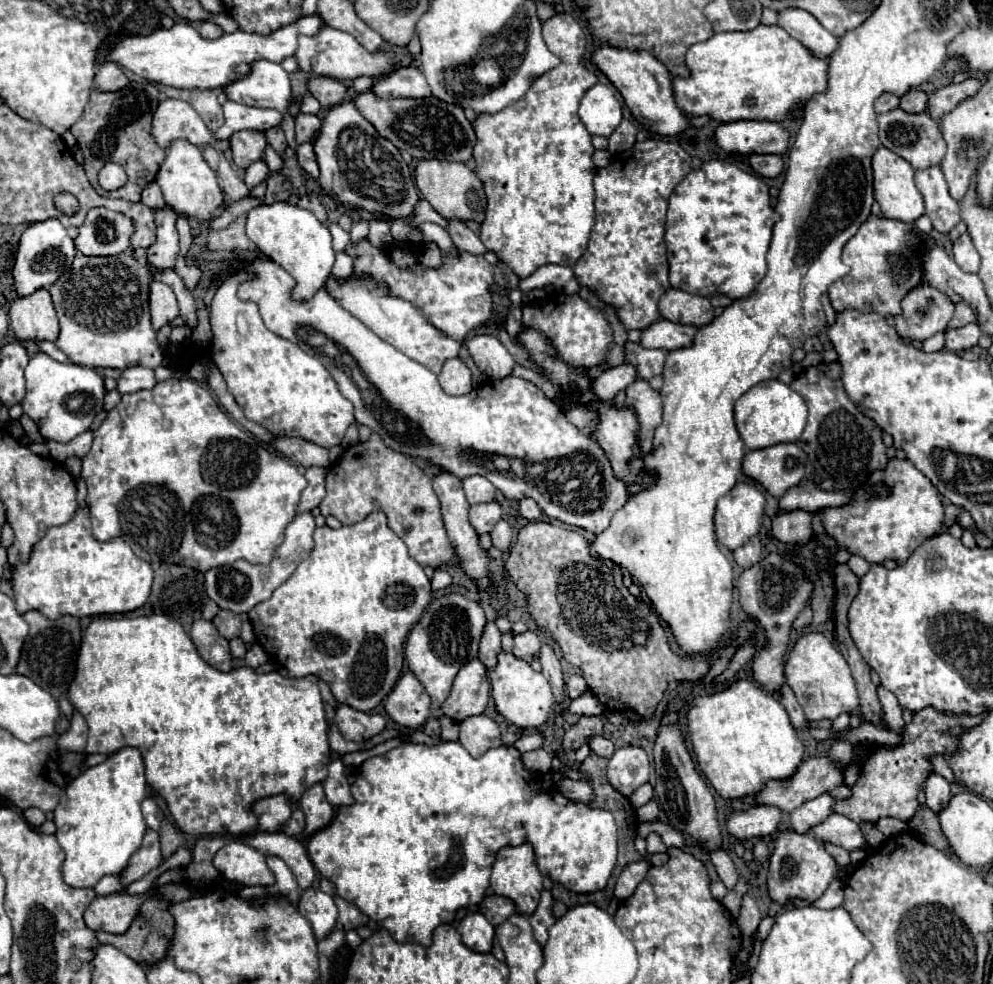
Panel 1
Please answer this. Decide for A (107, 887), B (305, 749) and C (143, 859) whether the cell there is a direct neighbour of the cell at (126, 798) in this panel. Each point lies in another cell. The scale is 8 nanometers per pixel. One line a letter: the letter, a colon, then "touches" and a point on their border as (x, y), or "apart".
A: touches (103, 877)
B: touches (142, 759)
C: touches (134, 852)

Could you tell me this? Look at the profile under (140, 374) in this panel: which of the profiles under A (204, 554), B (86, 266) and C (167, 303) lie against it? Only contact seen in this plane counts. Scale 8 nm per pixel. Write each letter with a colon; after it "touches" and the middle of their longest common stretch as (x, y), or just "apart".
A: touches (140, 389)
B: touches (138, 365)
C: apart

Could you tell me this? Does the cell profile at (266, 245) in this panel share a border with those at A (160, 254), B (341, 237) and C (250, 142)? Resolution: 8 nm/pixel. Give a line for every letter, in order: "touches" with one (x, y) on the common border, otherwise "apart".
A: apart
B: touches (331, 239)
C: apart

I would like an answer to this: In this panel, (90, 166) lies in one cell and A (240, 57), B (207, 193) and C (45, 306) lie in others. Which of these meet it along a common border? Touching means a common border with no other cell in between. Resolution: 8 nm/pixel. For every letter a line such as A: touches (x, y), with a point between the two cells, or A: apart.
A: touches (148, 80)
B: touches (160, 164)
C: apart

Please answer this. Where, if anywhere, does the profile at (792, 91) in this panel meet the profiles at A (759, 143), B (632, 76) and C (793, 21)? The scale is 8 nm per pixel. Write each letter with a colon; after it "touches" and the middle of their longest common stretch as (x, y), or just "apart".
A: touches (751, 119)
B: touches (674, 98)
C: touches (801, 43)

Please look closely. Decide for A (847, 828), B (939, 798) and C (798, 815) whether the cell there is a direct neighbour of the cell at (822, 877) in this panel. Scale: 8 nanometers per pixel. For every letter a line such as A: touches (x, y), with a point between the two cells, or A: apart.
A: touches (815, 835)
B: apart
C: touches (799, 833)

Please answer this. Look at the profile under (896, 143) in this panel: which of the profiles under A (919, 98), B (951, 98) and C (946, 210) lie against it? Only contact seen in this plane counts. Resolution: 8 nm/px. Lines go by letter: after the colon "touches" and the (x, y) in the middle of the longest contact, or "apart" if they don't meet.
A: touches (910, 112)
B: touches (931, 117)
C: touches (927, 167)

